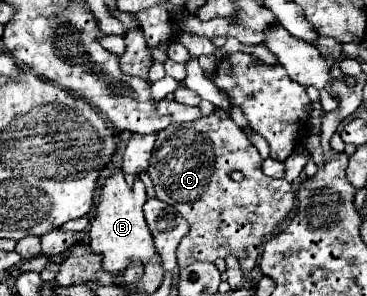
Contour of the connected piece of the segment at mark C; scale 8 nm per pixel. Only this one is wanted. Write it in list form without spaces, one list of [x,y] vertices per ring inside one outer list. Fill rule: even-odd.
[[[217,107],[207,117],[201,117],[187,125],[169,125],[167,129],[157,133],[155,149],[151,155],[149,177],[153,179],[157,197],[167,205],[173,205],[189,223],[189,233],[181,239],[177,249],[179,267],[187,267],[197,261],[213,263],[217,257],[225,259],[227,255],[239,259],[243,273],[249,273],[255,267],[265,237],[275,233],[275,227],[293,209],[293,199],[295,199],[291,183],[287,183],[285,179],[273,179],[263,175],[261,163],[263,159],[259,151],[249,143],[241,127],[237,127],[221,107]],[[235,171],[241,171],[245,175],[241,183],[235,183],[231,179],[231,173]]]

